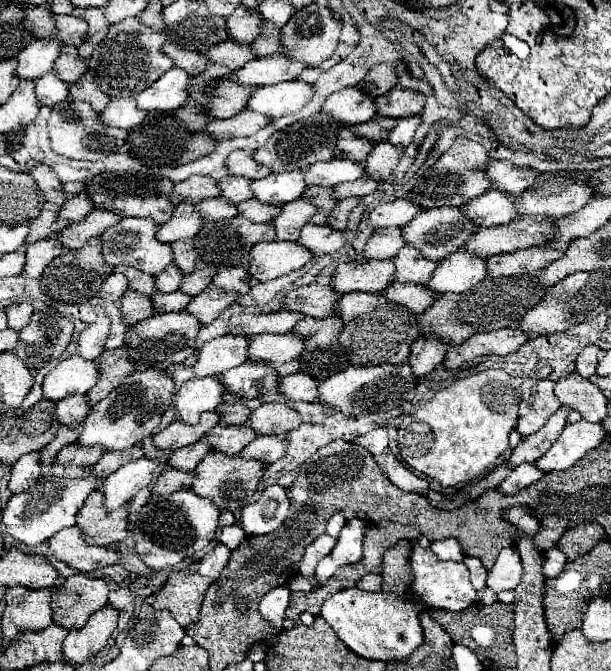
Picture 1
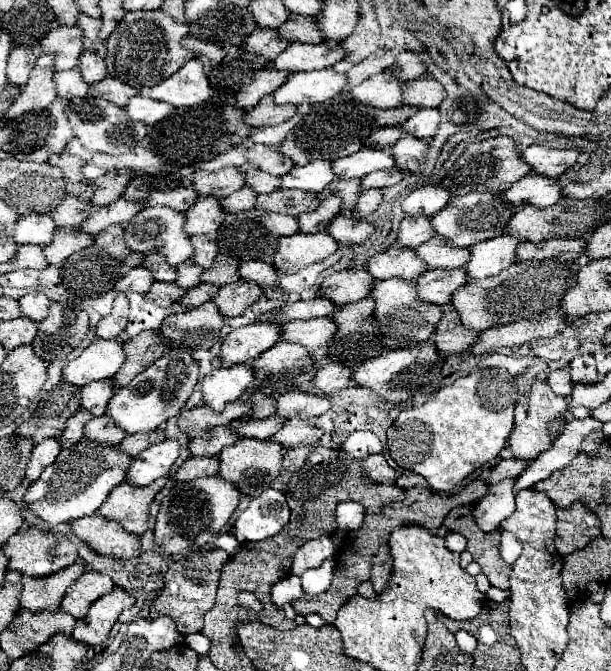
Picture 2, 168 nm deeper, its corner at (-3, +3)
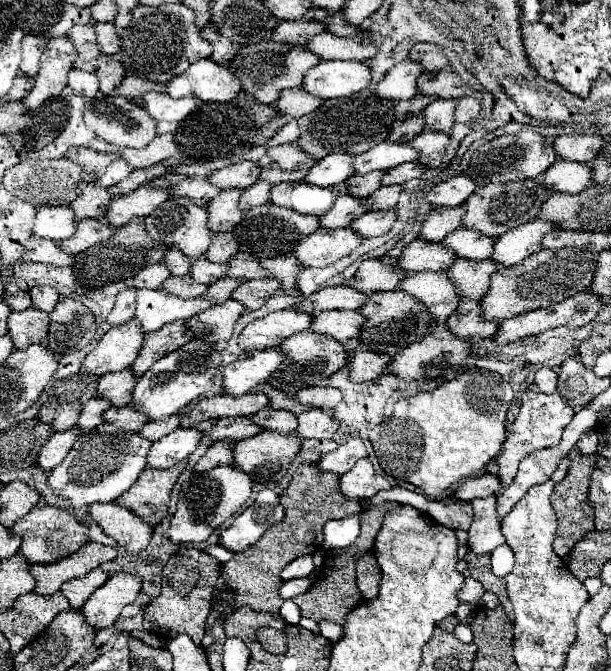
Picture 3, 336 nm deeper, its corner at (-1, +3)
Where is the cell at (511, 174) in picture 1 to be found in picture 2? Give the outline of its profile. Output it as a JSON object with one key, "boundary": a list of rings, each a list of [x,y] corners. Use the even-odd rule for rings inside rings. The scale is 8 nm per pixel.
{"boundary":[[[530,146],[522,152],[522,160],[530,162],[530,168],[534,174],[550,174],[550,178],[560,176],[566,172],[576,160],[578,160],[576,150],[550,150],[544,146]]]}

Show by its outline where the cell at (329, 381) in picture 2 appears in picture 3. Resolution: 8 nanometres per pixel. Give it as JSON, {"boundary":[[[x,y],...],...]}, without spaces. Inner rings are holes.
{"boundary":[[[358,344],[354,348],[354,356],[350,358],[350,380],[352,382],[368,382],[382,376],[390,364],[392,356],[388,354],[372,354],[366,346]]]}

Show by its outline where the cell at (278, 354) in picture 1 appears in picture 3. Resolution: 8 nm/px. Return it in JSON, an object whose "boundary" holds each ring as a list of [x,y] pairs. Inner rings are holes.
{"boundary":[[[330,310],[320,312],[312,320],[312,330],[332,336],[342,344],[356,344],[360,338],[360,330],[364,326],[366,318],[358,310]]]}

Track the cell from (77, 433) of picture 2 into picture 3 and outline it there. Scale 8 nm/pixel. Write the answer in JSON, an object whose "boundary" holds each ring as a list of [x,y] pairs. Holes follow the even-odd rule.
{"boundary":[[[92,398],[84,404],[84,410],[80,414],[78,420],[78,428],[82,434],[88,434],[90,430],[94,430],[98,424],[102,424],[102,414],[104,410],[108,410],[112,404],[108,402],[108,398]]]}

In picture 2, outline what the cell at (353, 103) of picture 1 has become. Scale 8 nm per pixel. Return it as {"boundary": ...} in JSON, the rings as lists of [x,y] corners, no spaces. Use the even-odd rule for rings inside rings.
{"boundary":[[[390,70],[380,72],[376,76],[370,76],[356,88],[352,88],[350,98],[356,102],[362,102],[372,108],[396,108],[402,104],[402,90],[400,90],[400,80],[394,78]]]}

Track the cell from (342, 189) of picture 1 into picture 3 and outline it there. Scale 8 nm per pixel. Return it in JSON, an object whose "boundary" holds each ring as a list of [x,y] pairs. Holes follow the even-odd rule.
{"boundary":[[[408,162],[408,164],[400,164],[398,168],[392,168],[390,172],[384,174],[384,184],[404,184],[408,180],[420,178],[428,168],[420,162]]]}

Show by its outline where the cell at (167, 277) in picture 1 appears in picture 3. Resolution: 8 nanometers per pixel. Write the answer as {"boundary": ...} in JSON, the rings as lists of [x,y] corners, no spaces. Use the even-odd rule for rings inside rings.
{"boundary":[[[198,258],[192,264],[190,276],[200,284],[214,284],[222,276],[226,276],[226,270],[228,270],[228,264],[212,264],[206,258]]]}

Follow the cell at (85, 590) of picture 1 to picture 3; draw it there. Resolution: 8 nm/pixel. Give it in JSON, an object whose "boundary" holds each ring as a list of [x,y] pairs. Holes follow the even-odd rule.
{"boundary":[[[94,568],[92,572],[80,576],[80,578],[72,578],[68,582],[64,582],[64,586],[60,588],[62,594],[68,598],[70,606],[80,610],[84,606],[84,602],[90,598],[90,594],[100,588],[104,582],[108,580],[108,574],[102,568]]]}

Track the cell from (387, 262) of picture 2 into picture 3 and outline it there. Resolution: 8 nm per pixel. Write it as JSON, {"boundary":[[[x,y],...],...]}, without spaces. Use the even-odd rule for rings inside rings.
{"boundary":[[[416,238],[408,244],[400,256],[400,268],[406,272],[420,270],[446,270],[456,260],[456,254],[448,250],[448,246],[440,246],[438,242],[428,242]]]}

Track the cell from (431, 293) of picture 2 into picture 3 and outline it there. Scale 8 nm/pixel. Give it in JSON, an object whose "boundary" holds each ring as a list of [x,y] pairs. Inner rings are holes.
{"boundary":[[[456,260],[454,266],[448,270],[452,276],[452,282],[458,286],[458,294],[462,298],[474,298],[480,300],[490,286],[490,276],[496,272],[496,262],[492,260]]]}

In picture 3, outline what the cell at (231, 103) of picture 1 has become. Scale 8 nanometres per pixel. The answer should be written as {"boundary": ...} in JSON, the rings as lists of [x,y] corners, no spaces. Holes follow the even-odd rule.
{"boundary":[[[272,40],[272,42],[250,42],[248,46],[244,46],[244,50],[240,50],[240,54],[236,54],[234,62],[230,62],[228,68],[232,68],[236,78],[242,82],[244,92],[252,94],[262,104],[272,104],[276,102],[276,98],[280,98],[282,90],[298,88],[304,80],[304,74],[318,62],[320,58],[316,58],[310,50],[306,50],[306,46],[278,44]],[[260,70],[264,70],[262,76]]]}

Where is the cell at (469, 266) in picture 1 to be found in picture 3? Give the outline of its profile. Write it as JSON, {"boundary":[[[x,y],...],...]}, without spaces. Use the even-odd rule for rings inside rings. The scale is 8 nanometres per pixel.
{"boundary":[[[534,218],[532,222],[526,222],[516,230],[508,230],[508,234],[496,238],[492,260],[498,262],[500,266],[512,266],[522,262],[524,258],[542,248],[542,238],[550,230],[554,230],[552,222],[540,218]]]}

